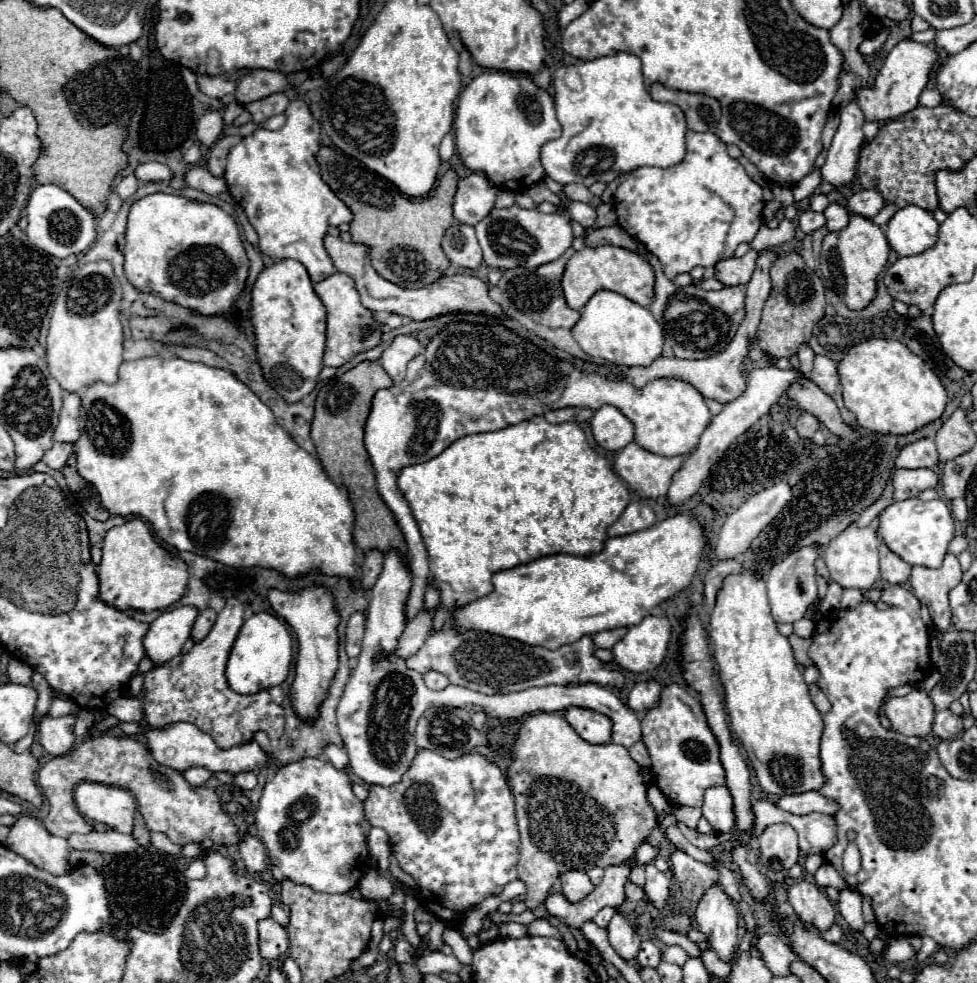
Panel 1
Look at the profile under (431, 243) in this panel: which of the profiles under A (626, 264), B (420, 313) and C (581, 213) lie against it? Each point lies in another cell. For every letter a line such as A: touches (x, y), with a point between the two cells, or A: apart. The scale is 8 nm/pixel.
A: apart
B: touches (389, 280)
C: apart

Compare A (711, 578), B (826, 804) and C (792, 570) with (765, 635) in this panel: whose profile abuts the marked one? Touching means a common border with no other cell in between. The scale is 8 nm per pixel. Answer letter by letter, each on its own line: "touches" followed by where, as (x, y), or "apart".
A: touches (722, 586)
B: touches (798, 793)
C: touches (768, 602)

